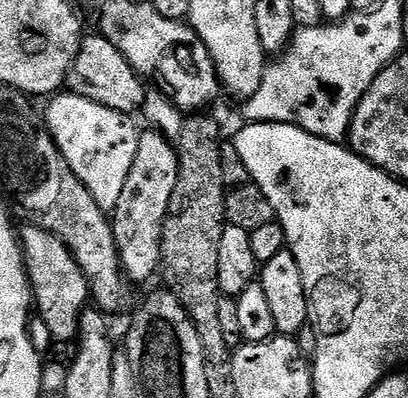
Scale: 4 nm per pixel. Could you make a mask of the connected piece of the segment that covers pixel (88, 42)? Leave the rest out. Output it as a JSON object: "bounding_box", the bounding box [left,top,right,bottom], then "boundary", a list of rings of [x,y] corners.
{"bounding_box":[67,34,145,117],"boundary":[[[85,34],[80,40],[80,52],[68,74],[67,90],[74,95],[90,97],[90,101],[98,101],[98,105],[106,105],[106,109],[114,109],[129,117],[135,116],[143,108],[145,80],[126,61],[126,57],[116,44],[102,34]]]}

